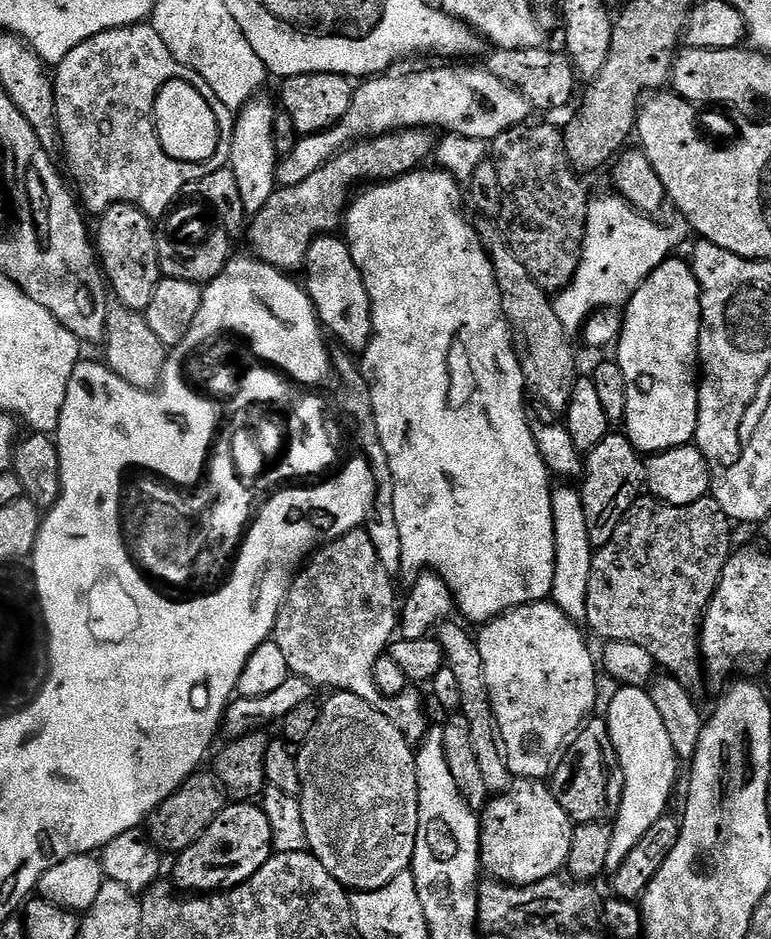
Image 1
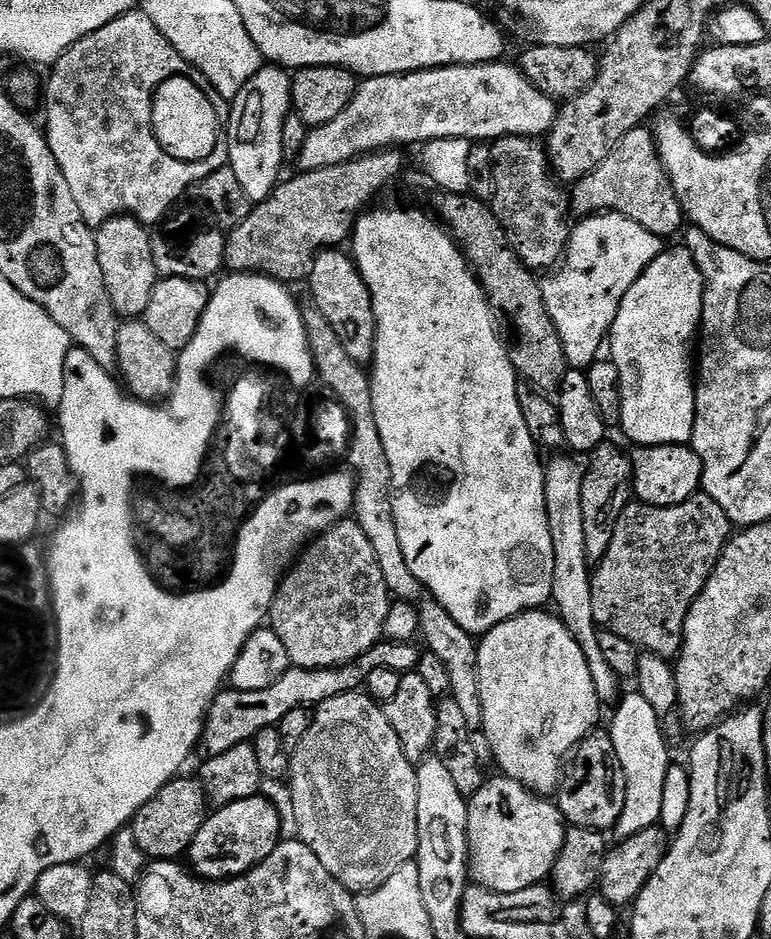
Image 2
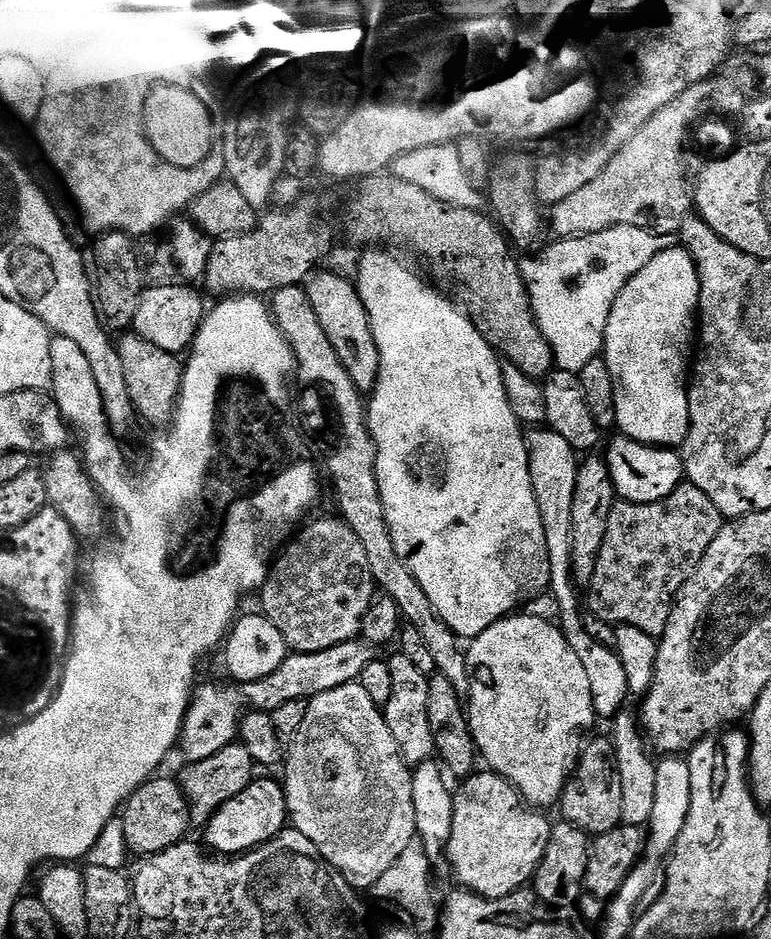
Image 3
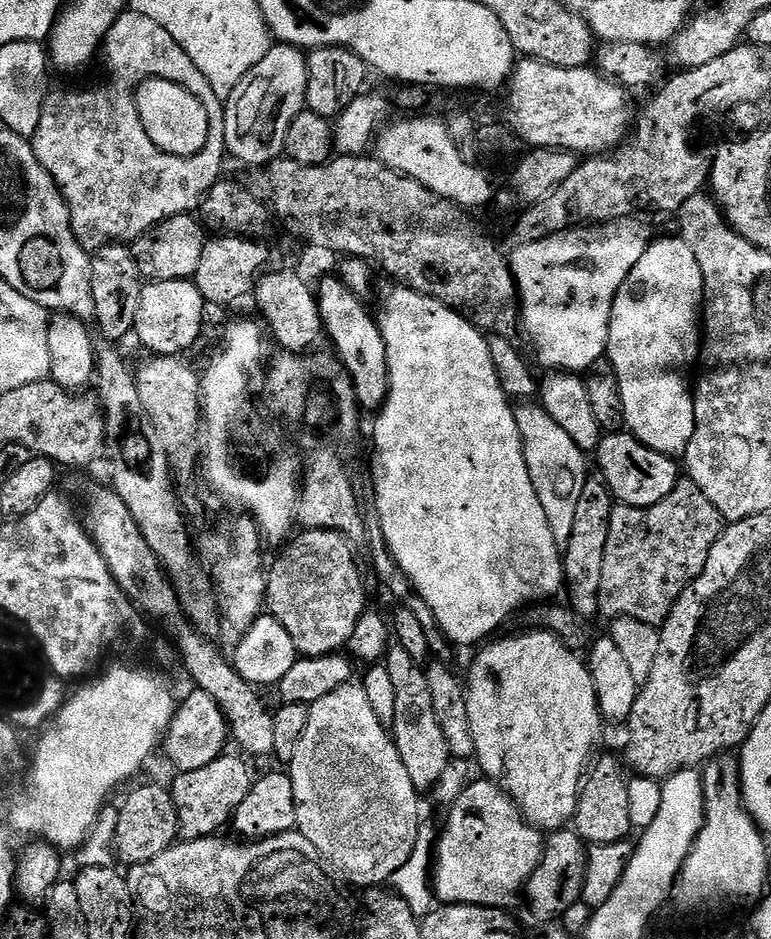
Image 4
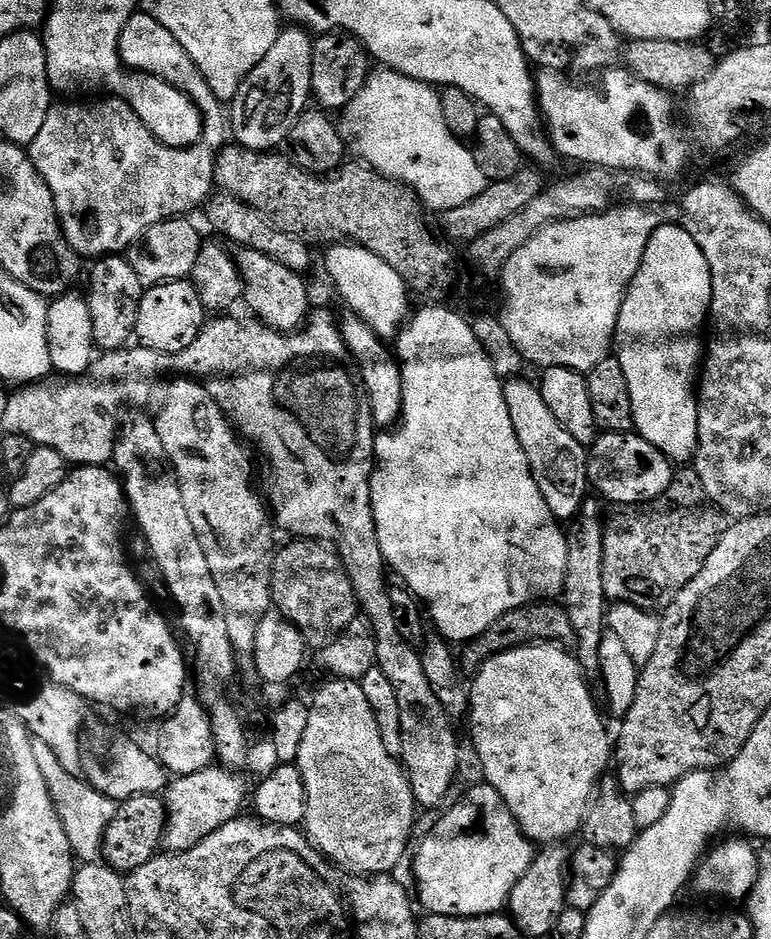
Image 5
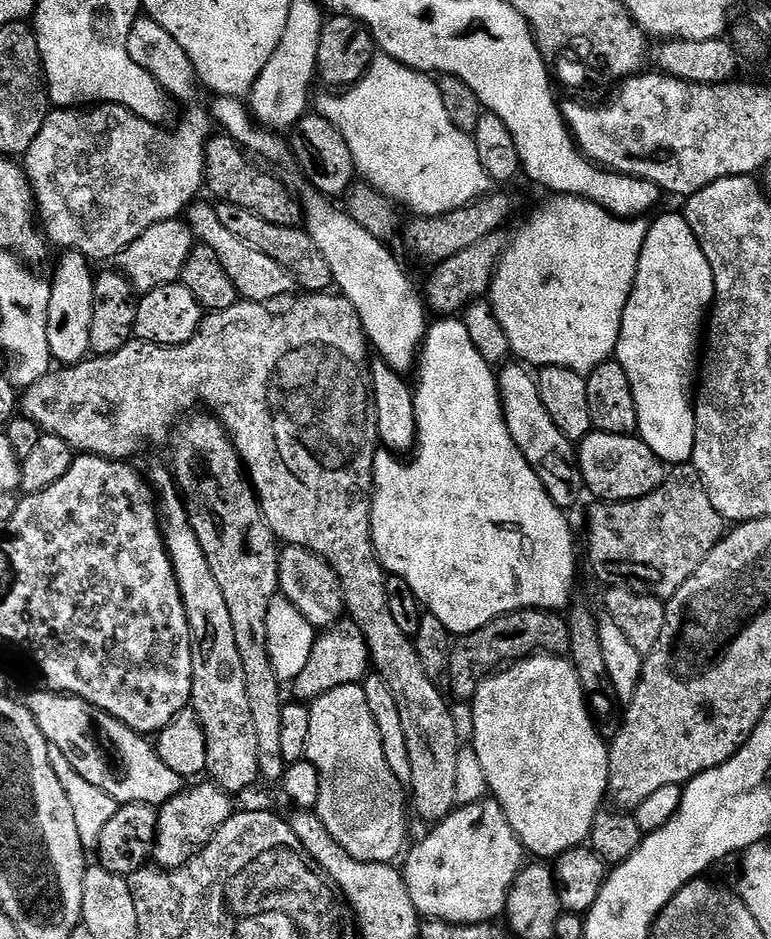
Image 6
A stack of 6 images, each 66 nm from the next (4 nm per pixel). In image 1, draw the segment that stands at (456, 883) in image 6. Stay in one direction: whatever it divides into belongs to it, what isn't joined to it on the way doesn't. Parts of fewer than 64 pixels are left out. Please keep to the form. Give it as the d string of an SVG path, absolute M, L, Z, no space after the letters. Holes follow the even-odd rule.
M513 779L507 792L489 799L479 818L480 867L491 879L521 886L537 884L567 865L574 825L544 780Z

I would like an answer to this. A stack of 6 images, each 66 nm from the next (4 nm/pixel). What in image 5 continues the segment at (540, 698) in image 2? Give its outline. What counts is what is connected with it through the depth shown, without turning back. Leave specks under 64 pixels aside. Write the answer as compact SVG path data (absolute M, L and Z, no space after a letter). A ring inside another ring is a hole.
M527 644L521 648L511 648L502 654L494 654L485 664L475 669L476 681L470 684L470 721L472 720L472 744L476 747L476 756L484 767L483 779L506 802L510 814L515 818L517 826L523 830L529 840L540 846L552 846L557 842L564 842L567 836L572 836L581 831L584 823L584 815L588 812L588 806L594 799L594 793L602 777L609 771L610 761L614 756L614 744L608 741L608 732L604 729L604 720L592 701L592 692L589 681L586 679L580 663L576 661L575 655L567 648L561 648L558 644Z

